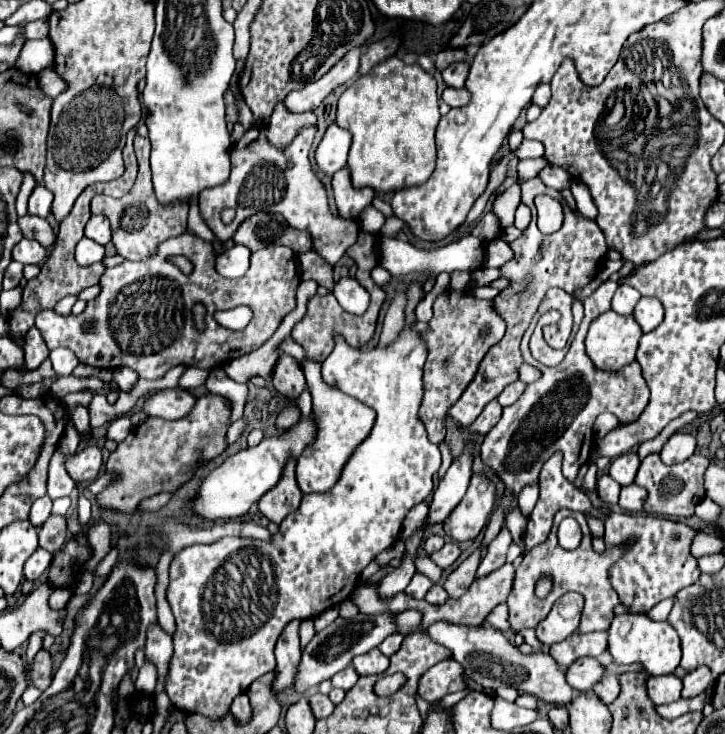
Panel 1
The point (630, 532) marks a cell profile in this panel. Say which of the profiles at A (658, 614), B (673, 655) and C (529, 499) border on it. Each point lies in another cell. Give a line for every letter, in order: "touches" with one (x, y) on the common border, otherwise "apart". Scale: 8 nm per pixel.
A: touches (659, 602)
B: touches (637, 613)
C: apart

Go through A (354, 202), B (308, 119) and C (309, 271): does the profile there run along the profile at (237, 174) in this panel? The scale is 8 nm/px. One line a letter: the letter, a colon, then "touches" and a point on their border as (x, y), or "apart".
A: touches (346, 218)
B: touches (289, 144)
C: touches (322, 257)

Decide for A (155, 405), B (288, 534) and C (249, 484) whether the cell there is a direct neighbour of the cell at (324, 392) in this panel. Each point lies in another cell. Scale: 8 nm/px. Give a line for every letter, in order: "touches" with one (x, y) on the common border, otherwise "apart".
A: apart
B: touches (361, 442)
C: touches (315, 436)

